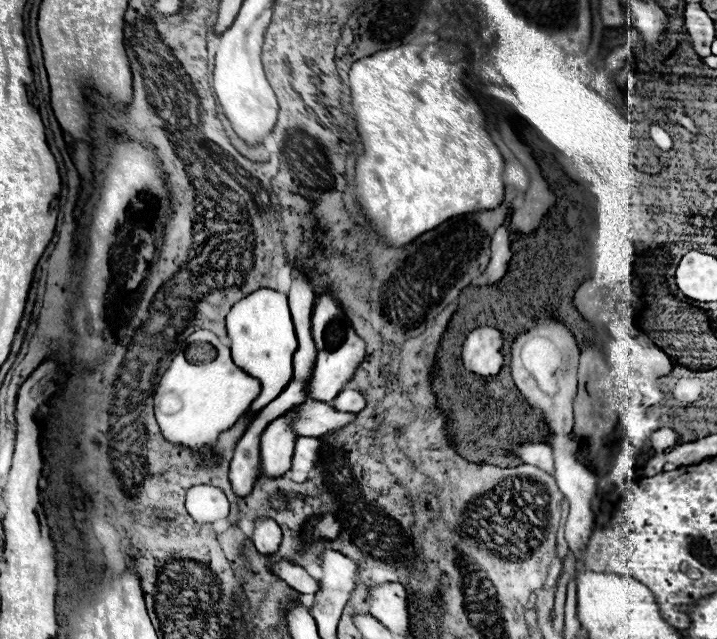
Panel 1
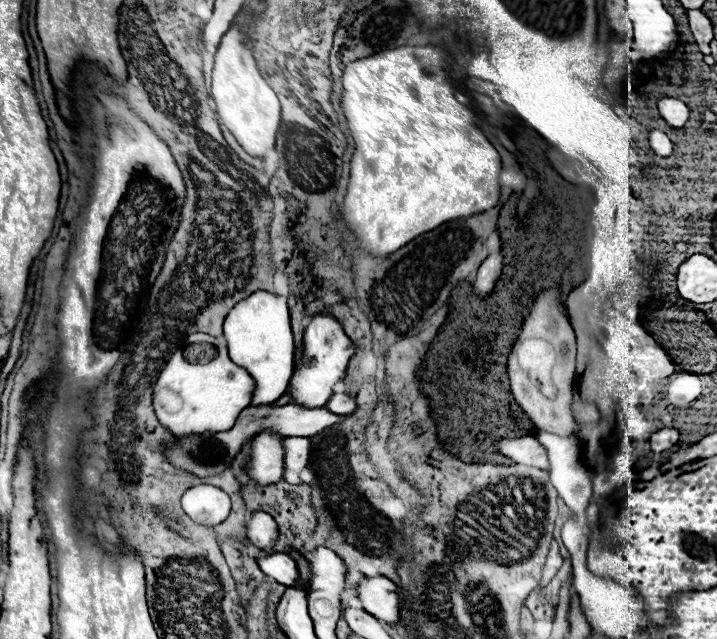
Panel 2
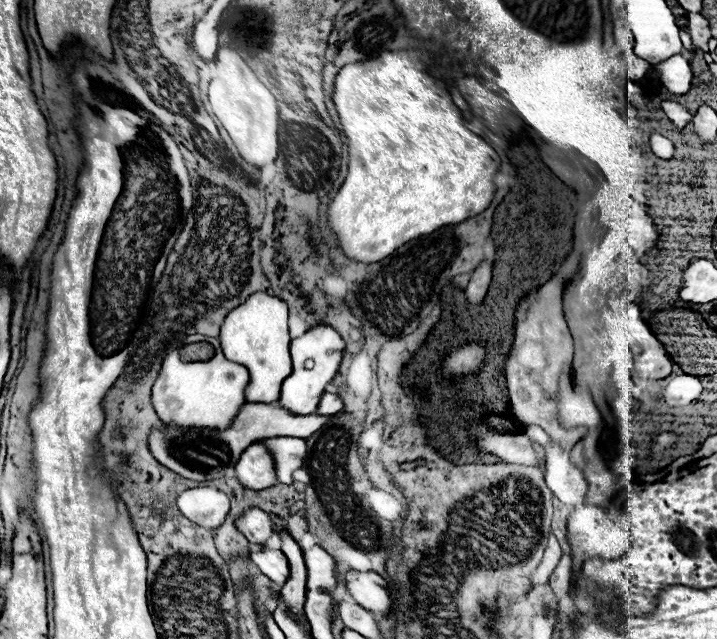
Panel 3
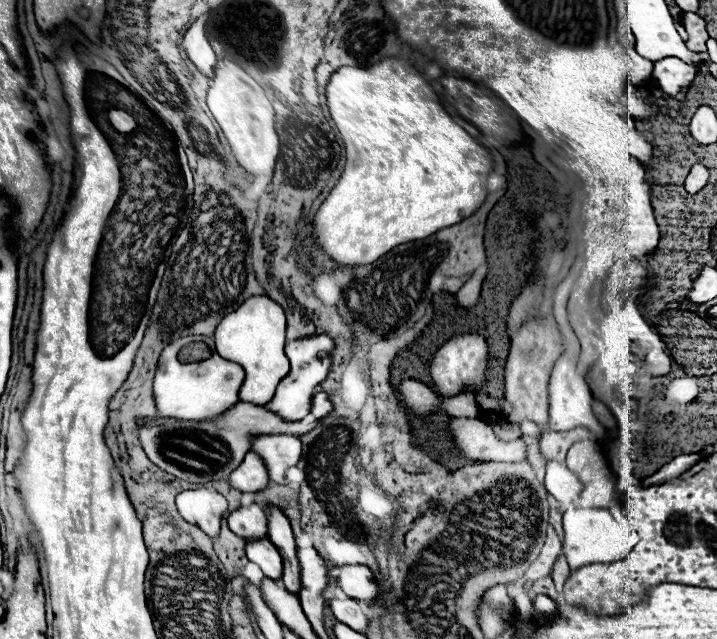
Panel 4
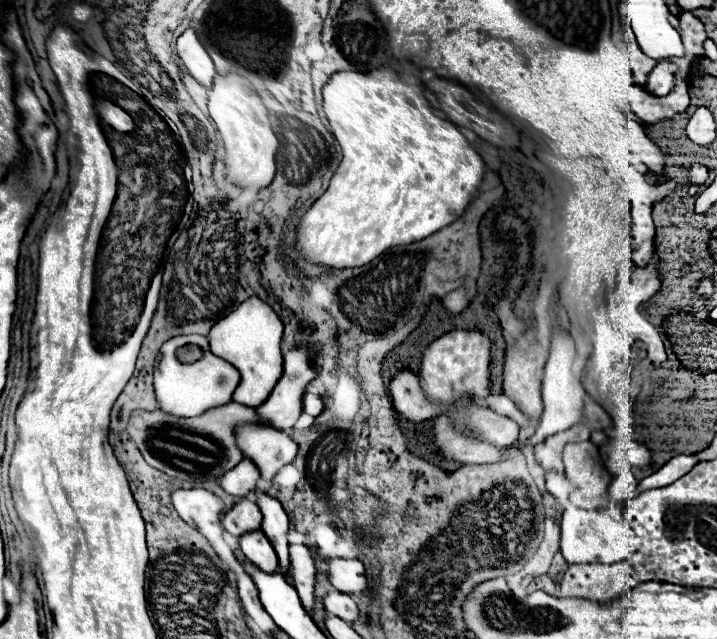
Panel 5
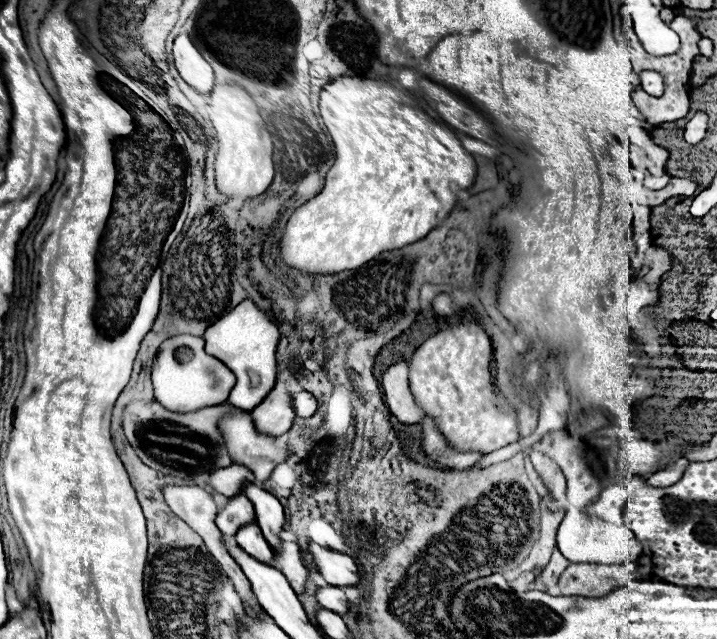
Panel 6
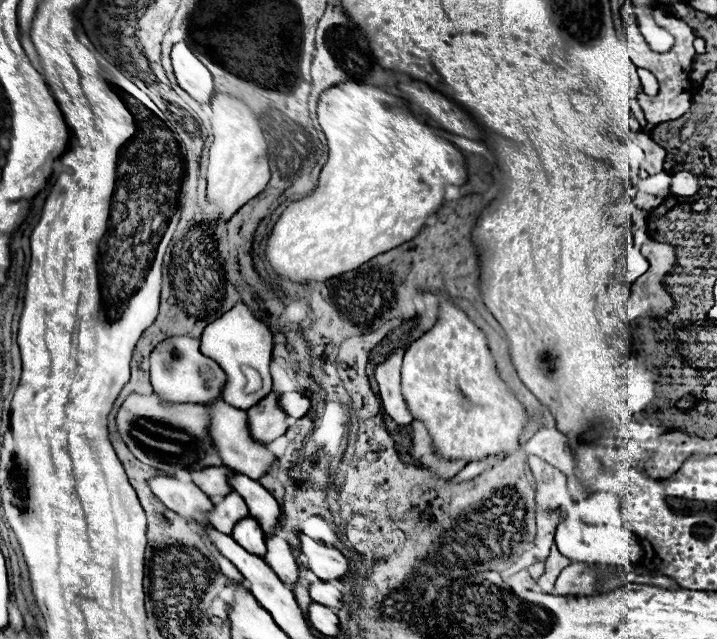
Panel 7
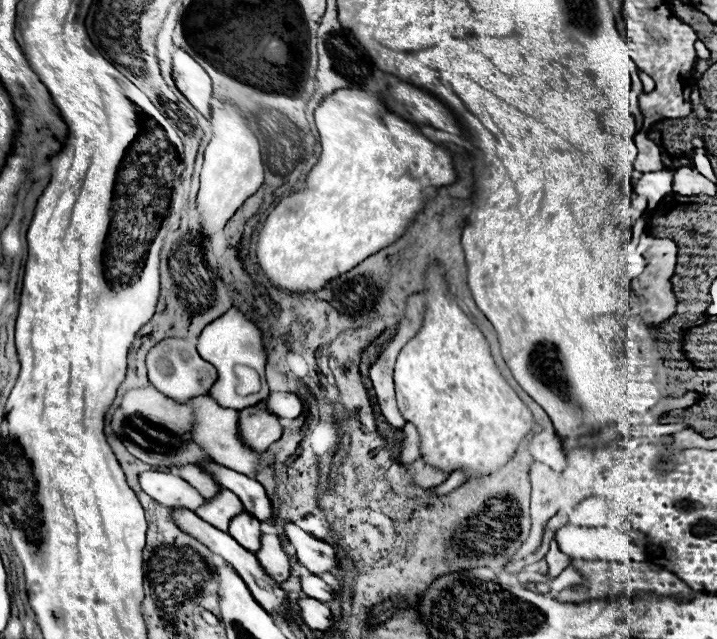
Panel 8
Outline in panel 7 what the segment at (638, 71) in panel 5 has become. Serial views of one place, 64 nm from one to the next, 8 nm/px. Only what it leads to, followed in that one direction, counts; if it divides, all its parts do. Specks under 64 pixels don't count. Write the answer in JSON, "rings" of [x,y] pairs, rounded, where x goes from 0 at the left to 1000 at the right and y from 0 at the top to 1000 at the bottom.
{"rings":[[[912,13],[915,19],[909,19],[909,25],[915,28],[918,38],[923,38],[929,47],[934,47],[943,59],[943,69],[934,81],[926,81],[926,85],[918,85],[918,81],[909,81],[904,75],[904,69],[898,66],[898,59],[893,56],[890,50],[890,38],[887,38],[887,28],[870,28],[870,41],[873,41],[873,53],[876,53],[876,63],[879,63],[879,72],[890,81],[890,88],[884,88],[884,100],[890,106],[901,106],[907,110],[918,128],[921,128],[921,144],[918,150],[895,150],[895,153],[887,153],[893,169],[898,172],[898,182],[907,194],[921,194],[921,191],[932,191],[932,188],[946,188],[948,182],[954,182],[960,172],[962,172],[962,163],[965,163],[965,125],[962,125],[962,110],[965,110],[965,94],[971,88],[971,78],[968,78],[968,47],[946,31],[946,28],[932,28],[926,25],[918,13]]]}

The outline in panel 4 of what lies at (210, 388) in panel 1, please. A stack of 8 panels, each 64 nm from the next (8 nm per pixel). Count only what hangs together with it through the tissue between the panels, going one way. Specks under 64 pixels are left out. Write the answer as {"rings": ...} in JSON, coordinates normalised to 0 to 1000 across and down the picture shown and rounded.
{"rings":[[[279,523],[248,529],[229,545],[215,592],[215,626],[218,626],[220,651],[245,654],[245,657],[273,657],[273,660],[301,657],[304,651],[310,651],[312,645],[326,638],[326,632],[335,629],[332,613],[343,592],[343,582],[338,573],[312,563],[301,551],[290,563],[254,570],[248,563],[248,548],[265,535],[287,535],[293,545],[298,545],[298,532],[293,526],[279,526]]]}

